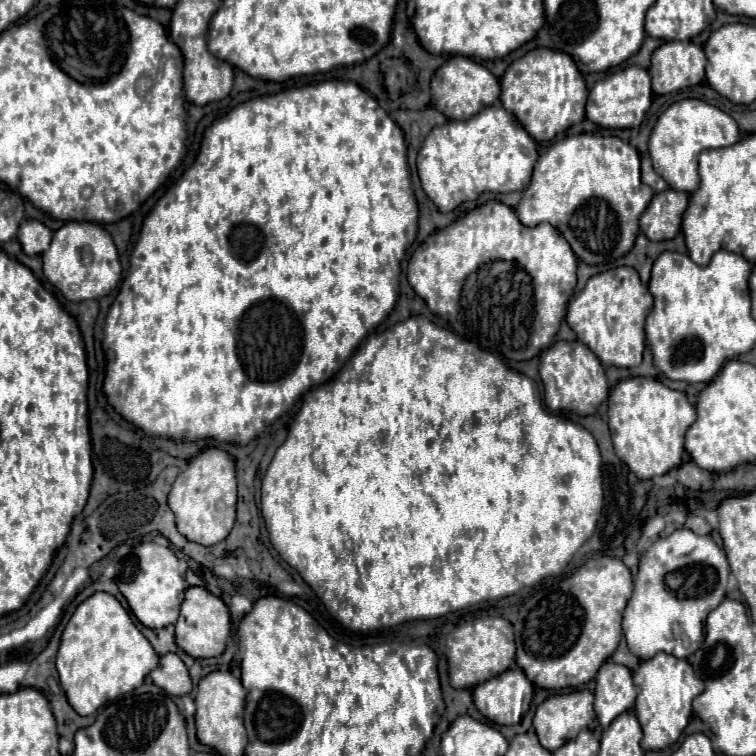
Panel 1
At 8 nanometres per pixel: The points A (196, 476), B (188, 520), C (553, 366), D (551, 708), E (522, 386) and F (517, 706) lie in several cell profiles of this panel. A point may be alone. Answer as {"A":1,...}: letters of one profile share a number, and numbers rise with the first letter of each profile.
{"A":1,"B":1,"C":2,"D":3,"E":4,"F":5}

